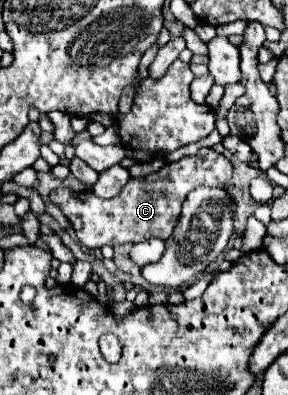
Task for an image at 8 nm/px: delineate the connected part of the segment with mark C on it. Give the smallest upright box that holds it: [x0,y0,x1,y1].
[50,148,232,248]

